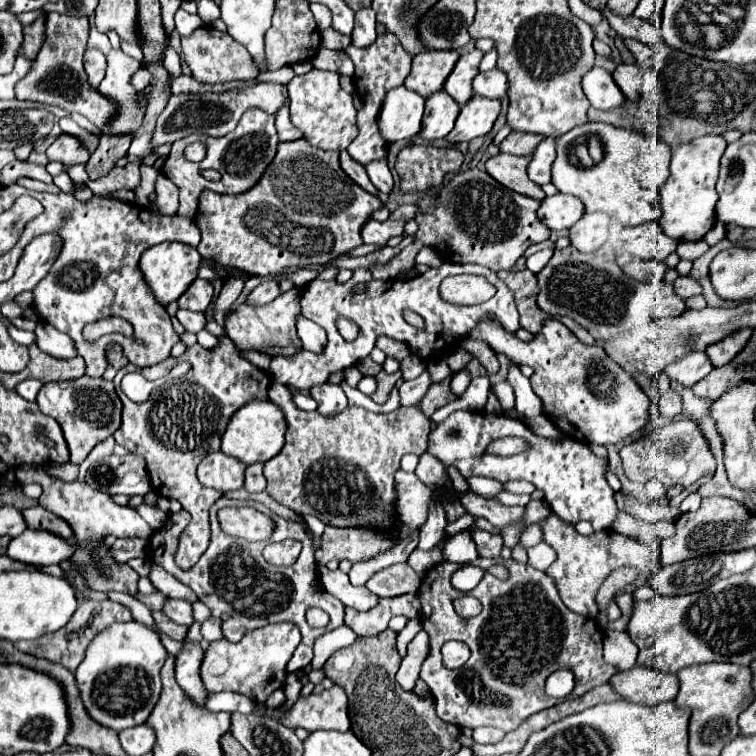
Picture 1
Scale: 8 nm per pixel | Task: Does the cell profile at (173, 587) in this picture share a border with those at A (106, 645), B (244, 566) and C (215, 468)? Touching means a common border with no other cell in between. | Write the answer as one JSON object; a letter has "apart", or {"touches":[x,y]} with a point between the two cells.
{"A":"apart","B":{"touches":[180,581]},"C":"apart"}

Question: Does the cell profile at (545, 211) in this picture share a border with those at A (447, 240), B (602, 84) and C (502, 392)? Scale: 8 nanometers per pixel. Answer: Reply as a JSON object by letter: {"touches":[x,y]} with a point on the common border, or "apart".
{"A":{"touches":[540,219]},"B":"apart","C":"apart"}

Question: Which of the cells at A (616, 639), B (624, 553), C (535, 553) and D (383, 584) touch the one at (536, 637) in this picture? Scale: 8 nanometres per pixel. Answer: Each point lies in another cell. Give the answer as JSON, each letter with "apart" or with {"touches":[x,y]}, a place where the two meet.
{"A":{"touches":[603,656]},"B":{"touches":[563,601]},"C":{"touches":[535,567]},"D":{"touches":[421,584]}}

